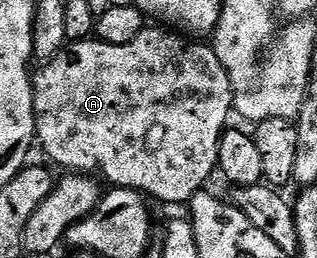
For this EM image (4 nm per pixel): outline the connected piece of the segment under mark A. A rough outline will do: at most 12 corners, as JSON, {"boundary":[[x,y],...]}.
{"boundary":[[169,27],[35,73],[63,170],[169,205],[219,169],[213,50]]}

